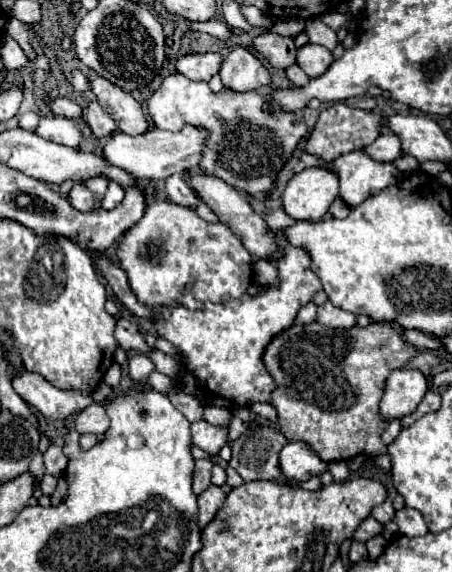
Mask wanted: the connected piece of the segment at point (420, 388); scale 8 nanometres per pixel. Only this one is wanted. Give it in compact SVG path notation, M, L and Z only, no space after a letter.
M399 368L389 374L387 388L381 398L383 420L403 418L411 414L427 392L427 380L417 368Z

